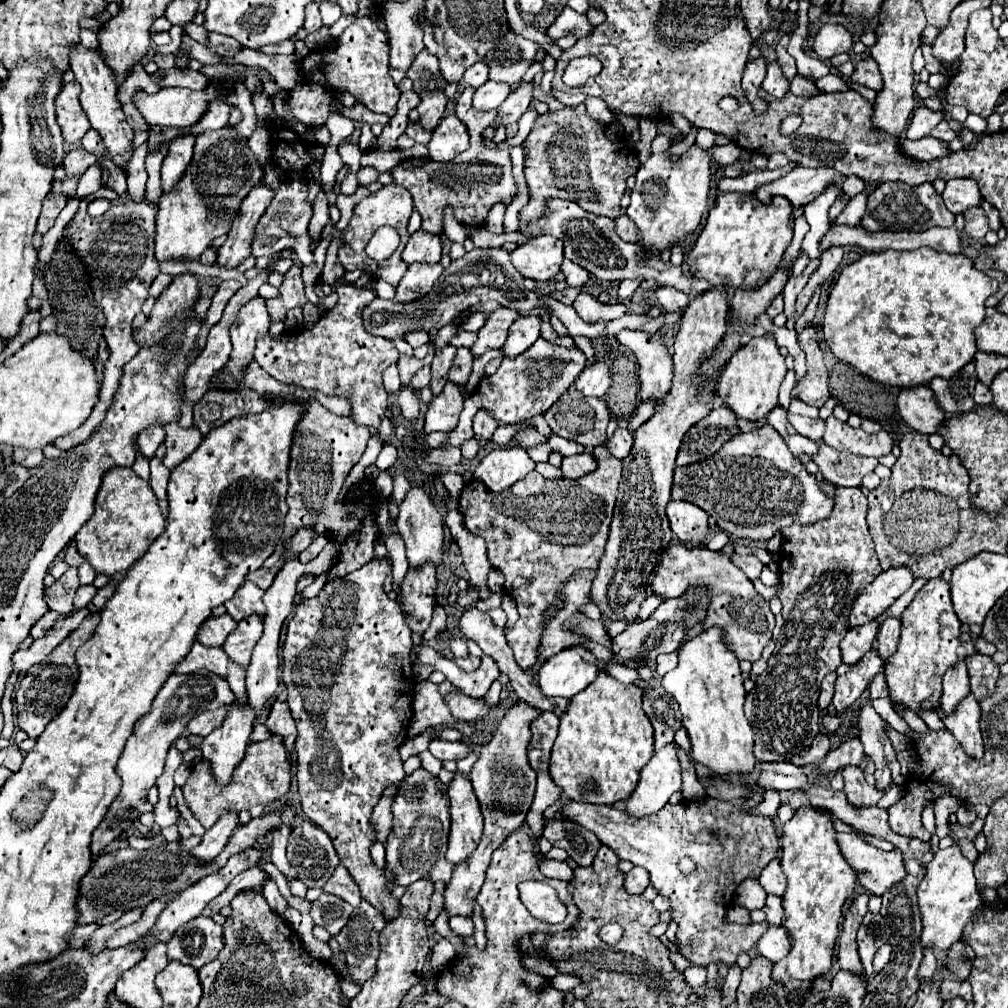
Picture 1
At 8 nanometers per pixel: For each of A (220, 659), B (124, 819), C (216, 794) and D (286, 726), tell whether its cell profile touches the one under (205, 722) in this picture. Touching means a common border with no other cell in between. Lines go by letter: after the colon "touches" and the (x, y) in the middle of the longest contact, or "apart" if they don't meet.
A: apart
B: touches (201, 712)
C: apart
D: apart

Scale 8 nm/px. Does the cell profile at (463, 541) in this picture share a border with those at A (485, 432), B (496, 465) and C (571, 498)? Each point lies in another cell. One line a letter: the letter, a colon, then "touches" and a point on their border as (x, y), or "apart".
A: apart
B: apart
C: touches (477, 535)

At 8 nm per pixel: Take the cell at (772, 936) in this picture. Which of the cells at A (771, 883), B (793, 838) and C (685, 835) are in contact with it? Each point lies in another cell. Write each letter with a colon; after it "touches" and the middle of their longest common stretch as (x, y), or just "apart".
A: apart
B: touches (790, 944)
C: touches (761, 936)

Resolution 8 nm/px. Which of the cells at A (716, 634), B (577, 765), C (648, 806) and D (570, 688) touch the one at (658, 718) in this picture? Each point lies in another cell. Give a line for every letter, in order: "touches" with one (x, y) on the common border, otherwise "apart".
A: touches (675, 701)
B: touches (649, 721)
C: touches (664, 745)
D: apart

